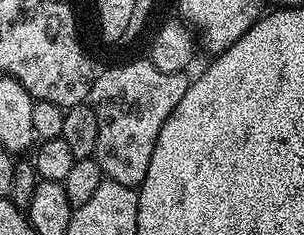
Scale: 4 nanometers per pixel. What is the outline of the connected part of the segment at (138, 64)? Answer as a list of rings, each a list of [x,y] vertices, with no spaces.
[[[148,59],[113,65],[94,76],[87,98],[87,104],[95,111],[99,123],[92,158],[99,163],[108,180],[137,189],[143,179],[147,179],[147,163],[151,163],[155,139],[159,139],[163,123],[171,111],[175,111],[179,99],[183,99],[189,82],[190,78],[184,72],[167,74],[159,71]]]

